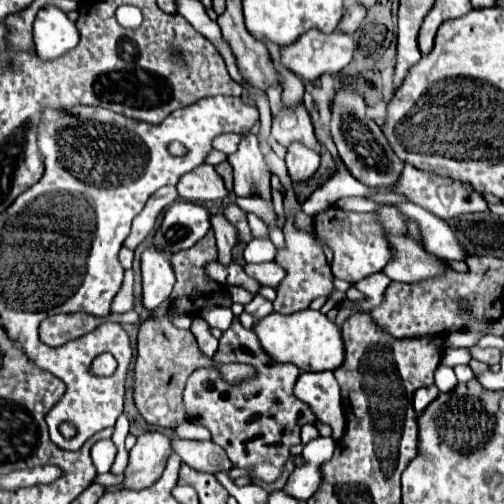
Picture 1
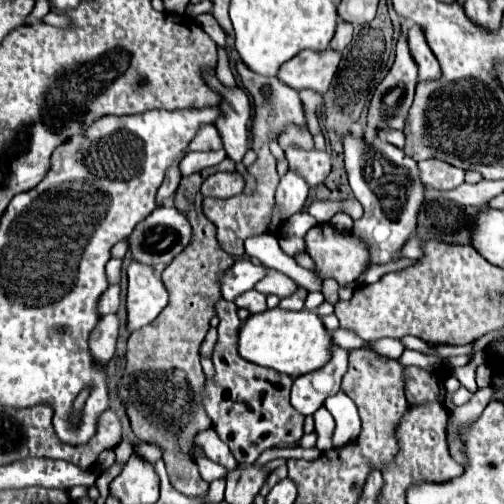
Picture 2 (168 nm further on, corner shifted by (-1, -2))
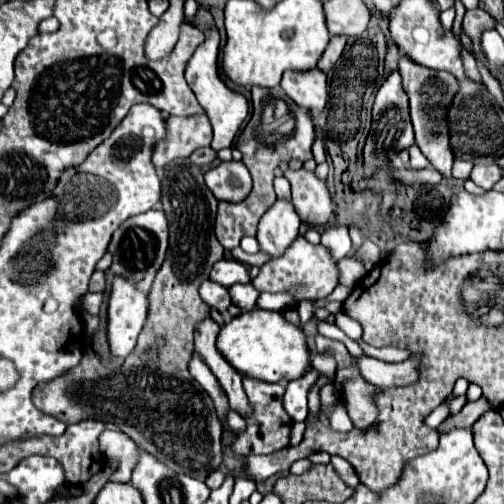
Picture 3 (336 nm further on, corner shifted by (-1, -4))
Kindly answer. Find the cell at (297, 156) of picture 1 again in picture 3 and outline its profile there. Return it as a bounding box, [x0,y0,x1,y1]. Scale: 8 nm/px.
[258,200,300,258]

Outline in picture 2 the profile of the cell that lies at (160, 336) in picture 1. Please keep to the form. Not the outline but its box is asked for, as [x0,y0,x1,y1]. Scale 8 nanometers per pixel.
[116,172,234,496]

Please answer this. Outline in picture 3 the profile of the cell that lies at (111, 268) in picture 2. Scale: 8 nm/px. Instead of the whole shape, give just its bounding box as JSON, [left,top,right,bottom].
[90,270,106,292]

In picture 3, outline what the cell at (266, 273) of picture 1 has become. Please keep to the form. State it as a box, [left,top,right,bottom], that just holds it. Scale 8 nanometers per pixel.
[210,258,252,286]

